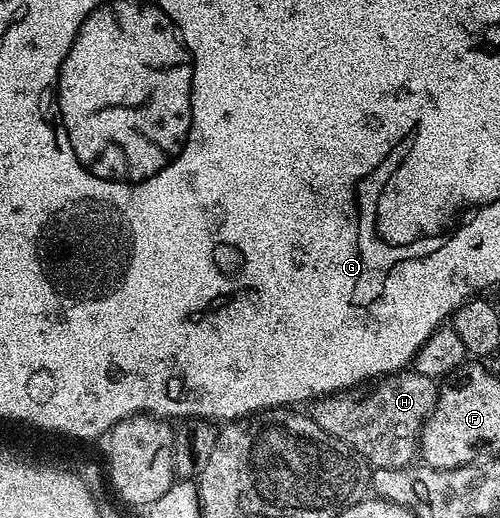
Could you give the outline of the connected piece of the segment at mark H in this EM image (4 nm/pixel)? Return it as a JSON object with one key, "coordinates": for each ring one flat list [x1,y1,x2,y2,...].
{"coordinates":[[404,370,380,379,375,386,372,392,365,393,360,400,354,400,351,397,354,395,351,394,339,394,334,398,316,398,310,401,309,415,317,422,317,426,321,426,321,430,329,430,329,434,356,448,368,465,375,468,399,468,410,465,420,451,419,437,439,405,440,385,425,374]]}

